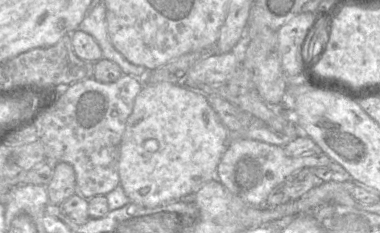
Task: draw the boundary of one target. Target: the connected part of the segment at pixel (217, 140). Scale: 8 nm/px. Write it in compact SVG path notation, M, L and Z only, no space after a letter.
M169 82L144 84L135 98L120 144L120 185L130 202L143 207L154 208L177 201L216 178L218 164L228 144L229 131L205 95Z

